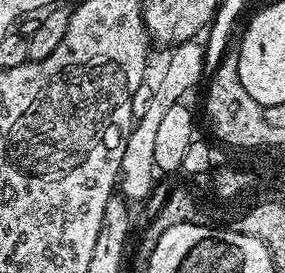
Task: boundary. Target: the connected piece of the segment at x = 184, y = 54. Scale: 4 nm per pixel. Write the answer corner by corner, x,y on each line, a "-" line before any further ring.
199,39
187,40
175,45
169,51
172,53
168,56
168,69
161,74
152,101
145,106
144,113
141,111
138,119
133,123
132,132
126,142
125,153
122,154
122,166
118,181
119,195
129,202
146,199
156,184
158,169
154,162
154,142
158,138
158,129
162,126
162,117
166,115
166,110
170,110
170,106
181,103
185,99
184,95
199,82
200,75
202,75
201,80
205,75
204,48
200,43

